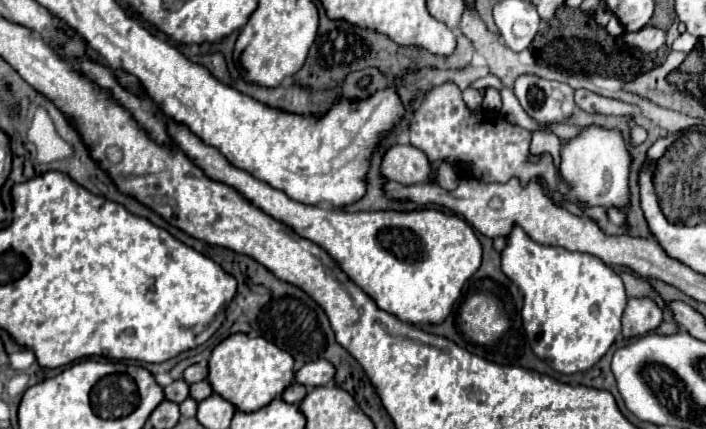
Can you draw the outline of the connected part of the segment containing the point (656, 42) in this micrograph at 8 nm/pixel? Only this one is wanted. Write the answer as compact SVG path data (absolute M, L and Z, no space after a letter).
M648 26L648 28L638 30L638 32L626 32L624 40L626 40L626 44L636 46L636 48L640 48L644 52L654 52L666 42L666 32L660 30L660 28Z

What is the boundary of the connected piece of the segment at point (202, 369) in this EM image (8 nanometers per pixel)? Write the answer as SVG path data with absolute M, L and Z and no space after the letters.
M192 364L192 366L186 368L186 372L184 372L184 380L186 380L188 384L206 380L206 376L208 376L208 366L206 366L206 364Z

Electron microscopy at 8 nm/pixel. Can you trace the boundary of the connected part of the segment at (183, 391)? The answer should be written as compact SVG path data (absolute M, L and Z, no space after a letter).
M176 380L164 388L164 394L166 394L166 400L180 404L190 396L190 386L184 380Z

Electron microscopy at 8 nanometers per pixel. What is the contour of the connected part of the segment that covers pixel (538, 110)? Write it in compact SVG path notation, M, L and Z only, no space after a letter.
M534 74L518 76L512 90L522 108L540 124L562 122L576 108L574 90L568 84L544 80Z

